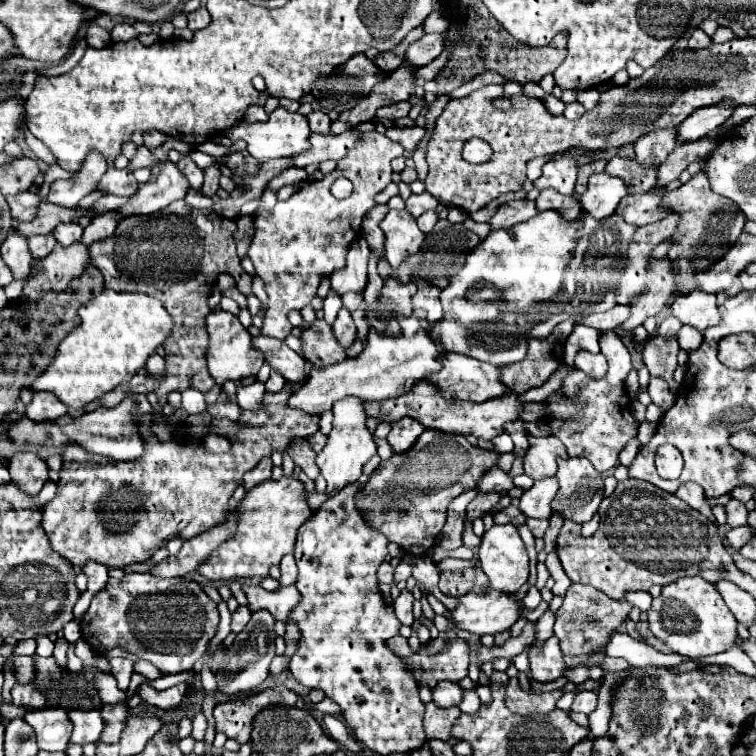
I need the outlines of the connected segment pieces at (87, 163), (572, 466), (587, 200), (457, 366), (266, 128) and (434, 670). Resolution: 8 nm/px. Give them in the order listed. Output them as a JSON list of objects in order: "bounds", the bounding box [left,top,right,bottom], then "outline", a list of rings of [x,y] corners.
[{"bounds":[47,152,107,206],"outline":[[[89,152],[85,160],[81,162],[81,168],[67,180],[55,180],[51,184],[51,190],[47,194],[47,202],[59,204],[59,206],[77,206],[81,198],[91,194],[101,176],[107,170],[107,162],[101,156],[101,152]]]},{"bounds":[551,456,603,524],"outline":[[[583,456],[557,459],[559,489],[551,508],[583,524],[593,518],[603,498],[603,476]]]},{"bounds":[579,170,627,218],"outline":[[[605,170],[595,172],[589,178],[589,190],[579,194],[581,210],[589,212],[595,218],[607,218],[615,214],[619,200],[627,194],[625,180],[619,176],[609,176]]]},{"bounds":[427,352,509,402],"outline":[[[449,352],[447,356],[441,358],[441,362],[443,362],[443,368],[437,374],[427,376],[427,380],[435,382],[441,388],[441,394],[445,398],[485,402],[489,398],[505,396],[509,392],[509,388],[501,382],[501,368],[499,366],[493,366],[489,362],[481,362],[477,358],[471,358],[471,356],[465,356],[465,354],[457,354],[457,352]]]},{"bounds":[226,106,311,162],"outline":[[[281,106],[269,114],[267,123],[241,122],[239,126],[230,128],[226,132],[226,136],[230,140],[245,140],[247,152],[253,154],[259,162],[267,162],[267,160],[281,158],[281,156],[293,156],[293,154],[301,154],[301,152],[309,150],[309,134],[311,134],[311,130],[309,130],[307,118],[299,112],[289,112]]]},{"bounds":[405,638,469,684],"outline":[[[451,638],[443,652],[435,656],[411,654],[405,664],[413,670],[413,676],[419,684],[437,684],[441,680],[459,682],[467,676],[469,668],[469,646],[461,638]]]}]

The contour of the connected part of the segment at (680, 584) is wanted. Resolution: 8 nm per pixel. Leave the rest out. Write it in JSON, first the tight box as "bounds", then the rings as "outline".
{"bounds":[647,576,737,658],"outline":[[[689,576],[663,586],[661,596],[653,600],[647,610],[651,632],[665,642],[673,652],[687,658],[705,658],[729,650],[737,640],[737,620],[729,612],[715,584],[701,580],[701,576]]]}

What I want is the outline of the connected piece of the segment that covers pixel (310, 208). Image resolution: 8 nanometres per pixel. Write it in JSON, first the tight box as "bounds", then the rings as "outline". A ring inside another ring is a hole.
{"bounds":[247,132,405,338],"outline":[[[363,132],[357,148],[341,158],[331,174],[303,184],[301,190],[289,200],[277,202],[275,208],[259,210],[255,214],[255,234],[247,256],[251,258],[257,276],[265,282],[269,296],[269,306],[261,328],[263,334],[287,338],[293,330],[287,314],[307,306],[317,294],[321,278],[345,266],[349,246],[359,236],[365,212],[375,206],[375,196],[391,182],[391,158],[401,156],[403,152],[405,150],[385,134]],[[339,176],[347,176],[355,186],[353,194],[345,200],[337,200],[331,194],[331,184]]]}

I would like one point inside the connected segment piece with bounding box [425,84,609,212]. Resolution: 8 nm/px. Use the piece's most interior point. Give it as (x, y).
(516, 136)

